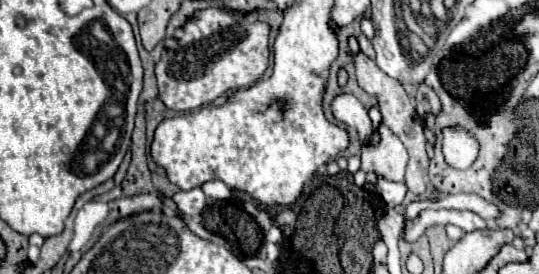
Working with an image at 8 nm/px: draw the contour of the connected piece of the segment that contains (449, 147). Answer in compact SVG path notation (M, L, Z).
M462 125L442 129L442 153L448 165L454 169L468 169L478 155L478 139L466 133Z

